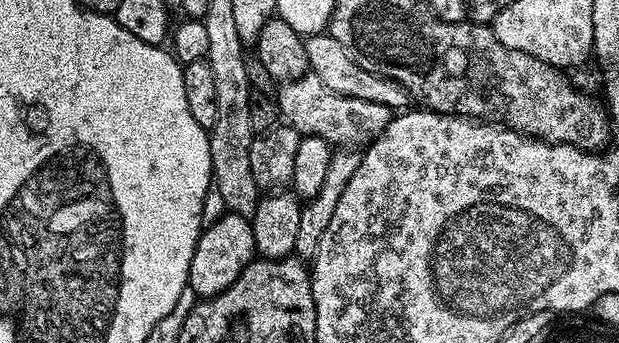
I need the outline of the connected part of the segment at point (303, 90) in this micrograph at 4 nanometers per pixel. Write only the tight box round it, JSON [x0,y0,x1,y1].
[278,71,393,147]

